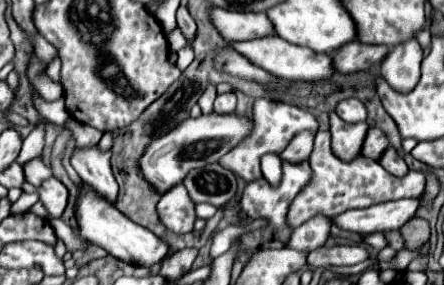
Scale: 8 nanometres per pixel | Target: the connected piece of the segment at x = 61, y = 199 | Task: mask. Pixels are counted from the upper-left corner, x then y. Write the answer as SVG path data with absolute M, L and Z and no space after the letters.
M55 177L47 179L41 183L41 187L35 189L39 193L39 201L45 205L45 209L49 211L51 217L61 217L67 205L67 189L61 181L57 181Z

